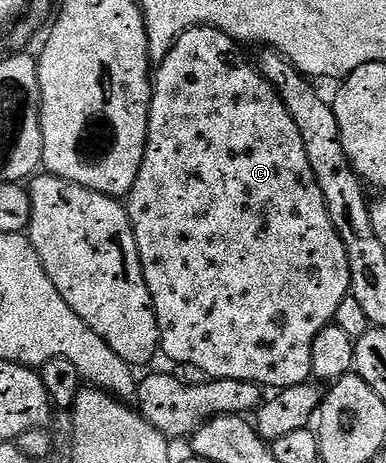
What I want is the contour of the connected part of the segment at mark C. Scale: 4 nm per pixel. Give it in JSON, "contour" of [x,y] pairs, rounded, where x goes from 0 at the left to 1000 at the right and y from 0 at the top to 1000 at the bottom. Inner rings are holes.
{"contour":[[[503,56],[482,67],[464,86],[446,99],[446,108],[430,121],[425,134],[412,136],[399,160],[399,184],[394,190],[394,231],[389,233],[389,259],[383,261],[383,300],[378,302],[378,328],[368,346],[368,363],[358,371],[358,389],[347,406],[334,415],[326,430],[326,451],[332,471],[342,477],[342,499],[358,527],[358,553],[368,562],[368,587],[378,596],[378,622],[394,641],[394,663],[409,691],[415,711],[415,756],[446,782],[469,782],[477,790],[500,790],[508,799],[521,799],[521,810],[541,819],[583,816],[585,821],[617,821],[619,825],[658,825],[676,838],[707,834],[707,844],[723,847],[769,834],[808,816],[806,762],[813,760],[813,726],[834,717],[834,708],[863,702],[876,657],[907,633],[907,562],[896,553],[896,536],[855,475],[855,458],[845,432],[834,423],[834,406],[824,406],[824,389],[803,363],[803,346],[793,346],[793,311],[782,311],[782,285],[772,285],[772,268],[751,251],[746,235],[736,231],[736,218],[725,212],[725,201],[697,181],[694,171],[663,149],[650,132],[632,134],[622,119],[624,102],[601,89],[596,78],[585,78],[573,65],[557,65],[549,56]]]}

